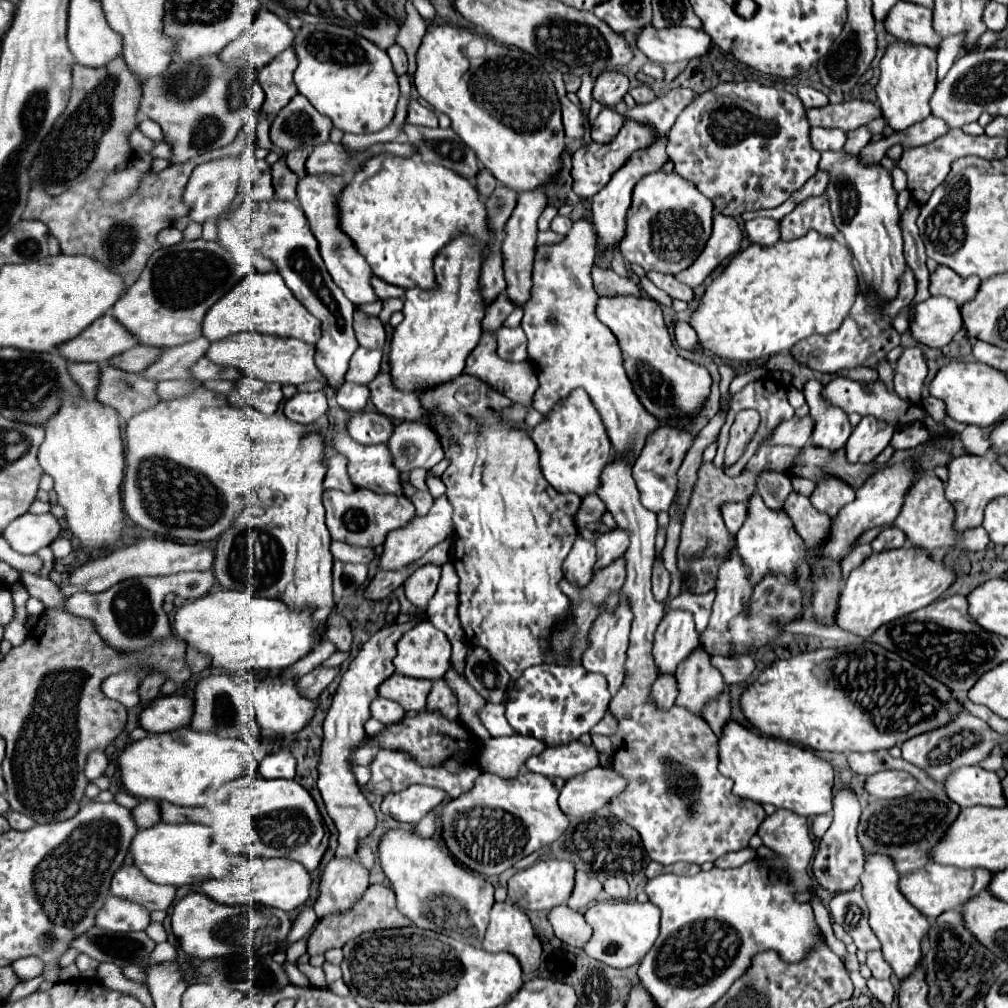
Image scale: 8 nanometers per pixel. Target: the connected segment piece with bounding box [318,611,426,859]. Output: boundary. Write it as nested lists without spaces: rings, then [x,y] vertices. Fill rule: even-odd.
[[[414,611],[412,615],[416,617],[414,621],[408,621],[404,625],[400,625],[400,623],[388,625],[388,627],[380,629],[378,633],[374,633],[364,643],[364,647],[360,649],[356,659],[352,659],[346,673],[342,675],[340,685],[332,699],[332,707],[324,721],[324,745],[322,745],[322,755],[320,755],[318,789],[326,803],[326,811],[332,817],[332,821],[340,833],[340,839],[338,839],[340,845],[336,851],[336,855],[340,855],[340,857],[354,859],[360,837],[366,837],[376,827],[376,815],[374,815],[372,807],[368,805],[364,793],[360,791],[360,787],[352,775],[352,767],[346,763],[346,759],[354,749],[360,747],[362,739],[366,737],[362,725],[366,719],[370,719],[368,707],[370,707],[372,699],[378,697],[378,685],[384,683],[394,673],[392,661],[396,657],[396,643],[400,641],[400,635],[404,635],[404,631],[410,631],[412,627],[416,627],[422,621],[422,617],[426,615],[426,611]]]

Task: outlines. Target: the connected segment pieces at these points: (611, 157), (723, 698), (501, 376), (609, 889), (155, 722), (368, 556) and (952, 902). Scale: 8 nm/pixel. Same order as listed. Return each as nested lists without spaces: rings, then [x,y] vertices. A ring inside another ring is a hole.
[[[626,121],[624,127],[620,129],[620,133],[610,141],[610,145],[600,145],[600,143],[590,143],[590,145],[582,145],[578,151],[574,151],[572,155],[572,179],[574,179],[574,193],[584,197],[584,199],[590,199],[592,195],[596,195],[608,181],[610,177],[628,161],[630,153],[638,151],[638,149],[644,149],[648,147],[650,143],[654,141],[654,131],[642,123],[632,123],[632,121]],[[598,149],[608,149],[608,151],[600,151],[600,157],[596,157],[596,151]]]
[[[724,687],[724,691],[720,695],[716,695],[716,699],[712,699],[712,703],[708,703],[708,707],[704,707],[702,717],[712,727],[712,731],[716,735],[720,735],[722,725],[730,719],[730,691],[728,691],[728,687]]]
[[[484,333],[484,335],[482,335],[478,347],[476,347],[476,349],[472,351],[472,355],[468,357],[468,363],[466,363],[464,373],[472,375],[472,377],[478,377],[480,381],[488,383],[488,385],[494,387],[496,391],[504,393],[510,401],[518,401],[518,403],[526,405],[528,411],[530,411],[528,417],[526,417],[526,425],[528,425],[530,429],[534,429],[542,419],[546,419],[542,413],[538,413],[538,411],[534,411],[534,409],[530,407],[532,395],[534,395],[534,391],[538,389],[536,369],[534,369],[528,361],[522,361],[522,363],[508,363],[508,361],[502,361],[502,359],[496,355],[496,337],[494,337],[492,333]]]
[[[610,877],[604,883],[604,891],[612,897],[612,899],[626,899],[630,889],[628,889],[628,881],[622,877]]]
[[[166,695],[148,703],[142,709],[138,723],[148,733],[164,733],[188,725],[190,719],[192,699],[180,695]]]
[[[332,541],[330,551],[334,555],[334,559],[342,561],[342,563],[370,563],[374,559],[374,549],[370,547],[352,547],[348,543],[340,543],[340,541]]]
[[[928,863],[928,867],[922,867],[920,871],[914,871],[912,875],[900,877],[900,893],[928,919],[936,919],[944,911],[956,911],[964,905],[966,899],[972,895],[978,895],[984,891],[984,887],[990,881],[990,871],[986,869],[960,869],[960,867],[946,867],[938,863]]]

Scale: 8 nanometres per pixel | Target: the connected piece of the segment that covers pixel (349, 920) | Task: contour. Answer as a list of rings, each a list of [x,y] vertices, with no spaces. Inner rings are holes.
[[[370,885],[366,893],[360,897],[360,903],[352,907],[352,911],[344,911],[344,915],[324,915],[324,919],[318,921],[316,931],[312,931],[308,939],[308,955],[322,955],[332,947],[342,947],[348,939],[360,935],[362,931],[376,931],[376,929],[392,929],[392,927],[406,927],[412,921],[396,909],[396,895],[392,895],[392,889],[386,885]]]

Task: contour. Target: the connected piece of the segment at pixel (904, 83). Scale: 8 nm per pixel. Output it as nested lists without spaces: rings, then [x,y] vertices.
[[[894,41],[888,45],[884,57],[880,59],[880,77],[876,83],[878,105],[884,113],[888,125],[902,131],[930,115],[930,97],[936,89],[936,51],[926,45]]]

